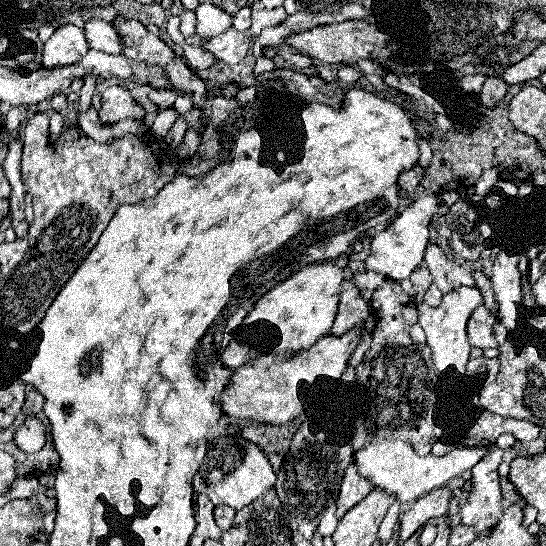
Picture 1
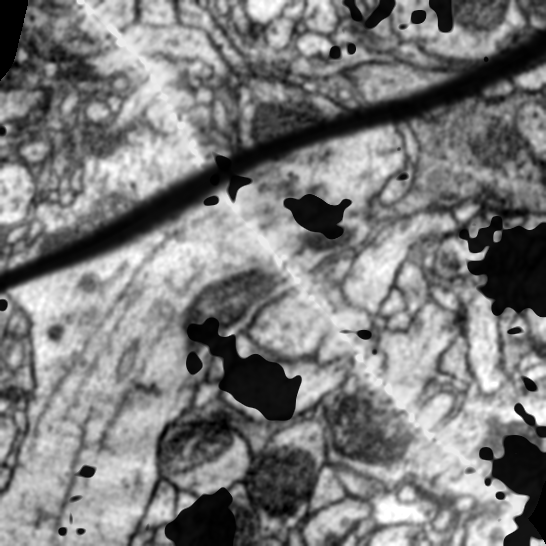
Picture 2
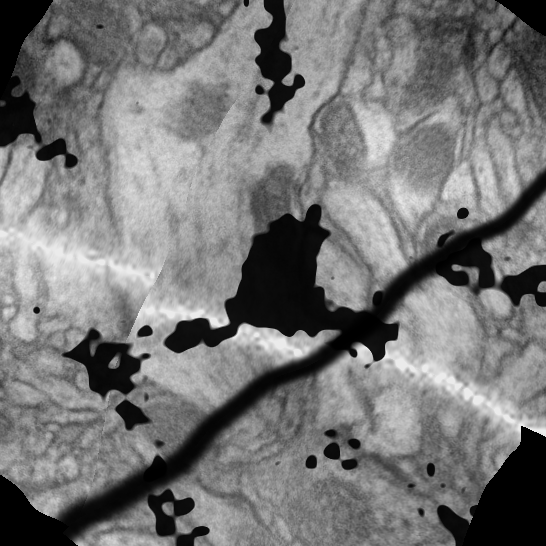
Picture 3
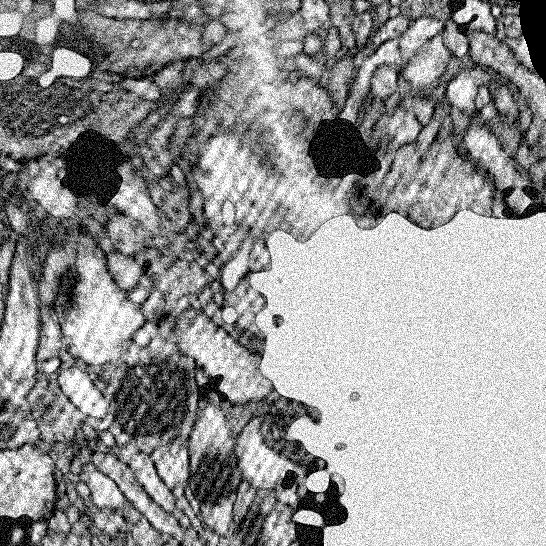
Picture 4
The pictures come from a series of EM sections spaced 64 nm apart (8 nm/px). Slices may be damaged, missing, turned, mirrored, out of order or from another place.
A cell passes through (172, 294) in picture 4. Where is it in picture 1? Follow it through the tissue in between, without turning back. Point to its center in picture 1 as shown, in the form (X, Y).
(399, 388)

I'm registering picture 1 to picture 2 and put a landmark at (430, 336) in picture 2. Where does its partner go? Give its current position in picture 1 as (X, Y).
(460, 306)

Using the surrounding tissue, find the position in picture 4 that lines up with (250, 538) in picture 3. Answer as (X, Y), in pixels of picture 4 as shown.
(108, 53)

